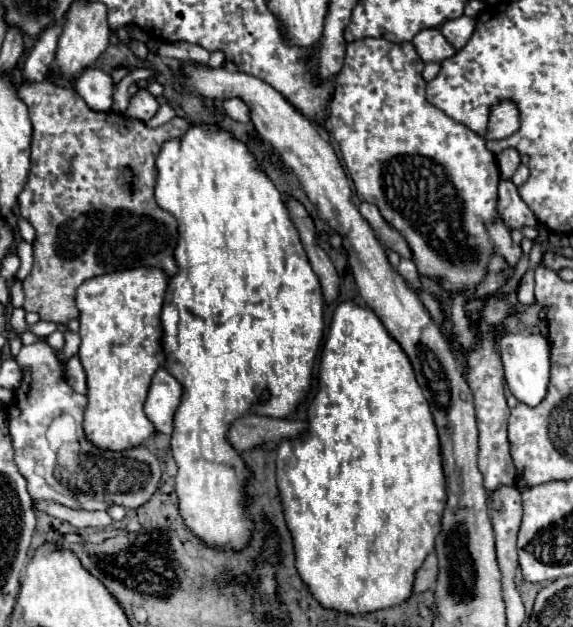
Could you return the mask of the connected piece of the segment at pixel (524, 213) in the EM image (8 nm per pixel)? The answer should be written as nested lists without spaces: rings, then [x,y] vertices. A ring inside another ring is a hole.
[[[511,180],[499,182],[499,214],[509,228],[535,226],[537,218],[529,206],[519,198],[517,186]]]

